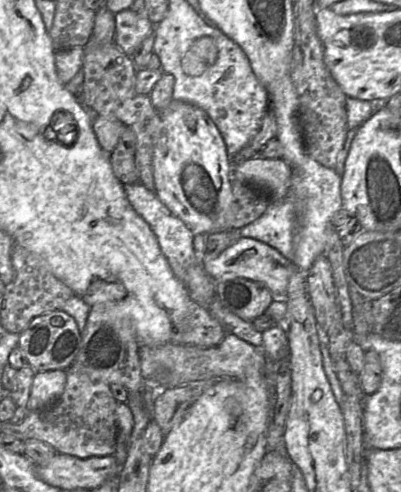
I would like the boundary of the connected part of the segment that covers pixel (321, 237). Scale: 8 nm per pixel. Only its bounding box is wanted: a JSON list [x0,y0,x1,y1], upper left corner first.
[239,151,342,274]

